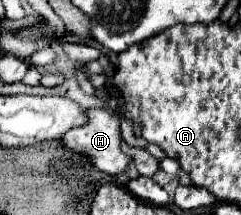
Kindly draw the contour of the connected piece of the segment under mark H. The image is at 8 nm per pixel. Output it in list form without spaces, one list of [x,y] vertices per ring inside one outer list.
[[[87,108],[85,110],[89,122],[85,126],[79,126],[75,130],[69,130],[61,142],[67,150],[75,152],[75,154],[81,154],[85,156],[89,162],[95,164],[95,168],[99,168],[101,172],[109,174],[109,176],[115,176],[115,174],[121,174],[127,170],[127,164],[131,162],[131,158],[127,154],[121,152],[121,130],[119,130],[119,118],[105,110],[105,108]]]

